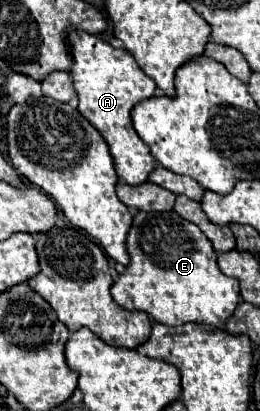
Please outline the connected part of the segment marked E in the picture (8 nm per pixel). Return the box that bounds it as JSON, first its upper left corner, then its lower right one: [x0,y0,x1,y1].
[112,212,240,330]

